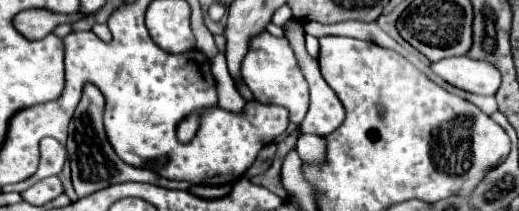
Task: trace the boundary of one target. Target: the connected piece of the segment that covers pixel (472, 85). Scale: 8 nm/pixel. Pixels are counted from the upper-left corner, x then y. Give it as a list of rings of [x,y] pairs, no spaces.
[[[467,55],[441,59],[433,63],[431,69],[447,83],[477,95],[495,95],[501,85],[501,73],[493,63],[471,59]]]

